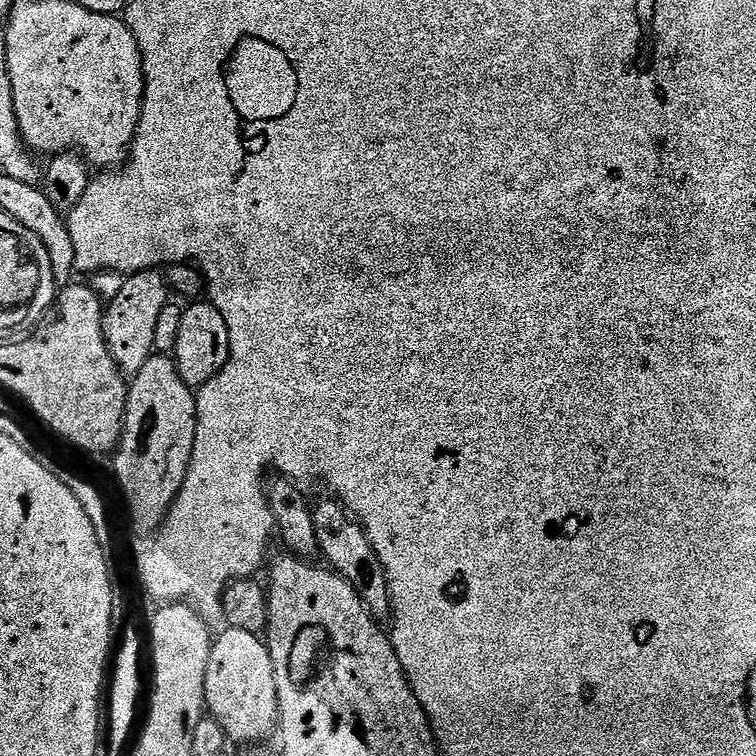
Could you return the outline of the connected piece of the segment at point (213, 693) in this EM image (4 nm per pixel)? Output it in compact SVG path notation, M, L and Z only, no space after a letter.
M225 627L221 636L212 641L210 662L206 666L206 682L204 683L204 702L209 717L217 720L225 732L227 739L239 746L256 746L268 735L277 731L280 722L278 710L278 682L274 682L274 662L270 658L267 643L260 636L250 634L250 630L238 630Z

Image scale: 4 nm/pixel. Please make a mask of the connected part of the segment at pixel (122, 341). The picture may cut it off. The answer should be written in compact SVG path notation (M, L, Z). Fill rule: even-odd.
M160 270L134 272L125 280L128 281L117 290L112 301L107 301L104 309L104 337L120 371L134 374L154 355L154 330L162 310L170 302L170 287L165 273Z

